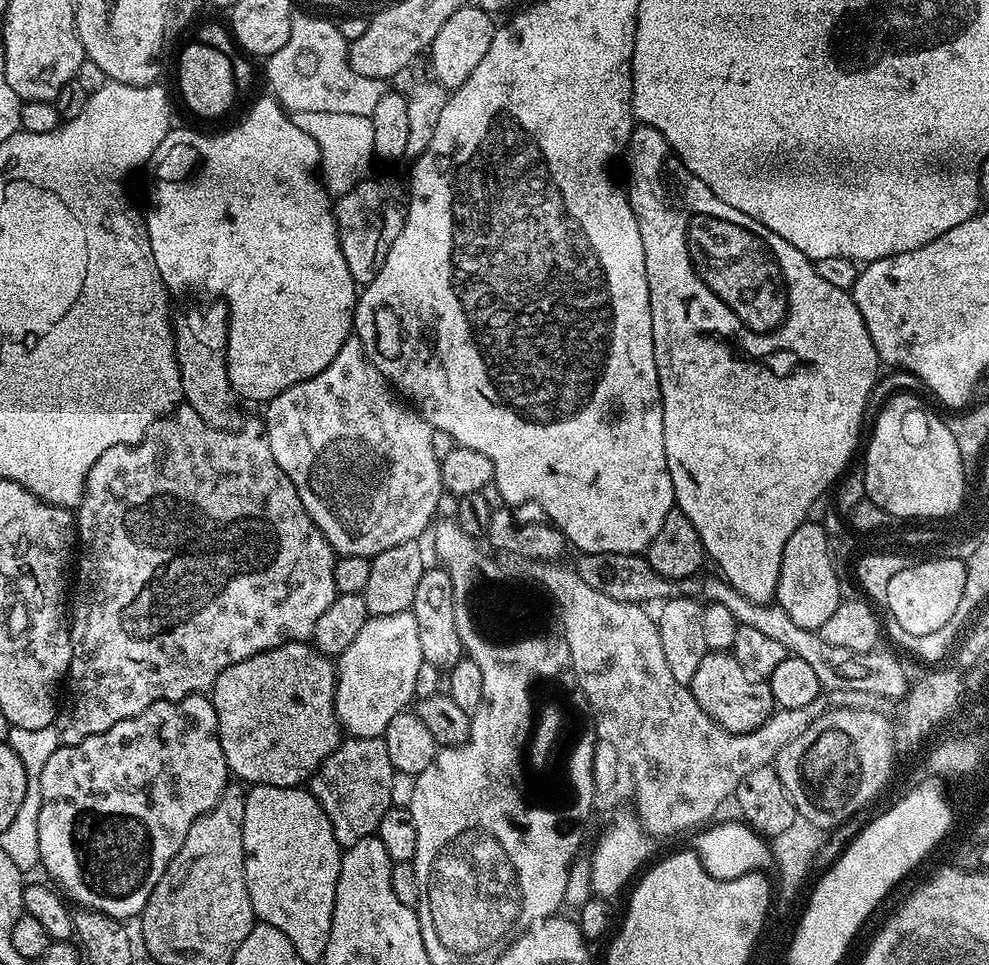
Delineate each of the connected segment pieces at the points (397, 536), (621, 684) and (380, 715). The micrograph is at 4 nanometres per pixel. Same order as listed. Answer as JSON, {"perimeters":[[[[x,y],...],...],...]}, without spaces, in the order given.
{"perimeters":[[[[354,334],[334,354],[334,362],[326,370],[267,401],[268,413],[263,413],[262,419],[268,429],[270,450],[274,450],[274,462],[286,470],[286,478],[294,482],[306,514],[340,556],[371,558],[390,550],[390,546],[419,541],[437,515],[444,484],[440,481],[441,457],[438,452],[436,456],[432,441],[434,429],[415,407],[399,402],[404,403],[369,362],[362,342]]],[[[554,562],[551,568],[548,568],[548,588],[552,588],[552,592],[556,592],[556,596],[560,596],[560,604],[564,609],[564,622],[568,628],[568,638],[570,650],[570,662],[572,663],[571,675],[576,676],[576,684],[584,691],[584,696],[588,699],[588,704],[592,707],[592,716],[596,719],[594,729],[596,732],[596,742],[592,755],[593,766],[593,786],[595,795],[601,804],[616,804],[619,800],[628,800],[633,796],[636,799],[635,815],[638,817],[641,825],[653,837],[668,836],[674,832],[684,832],[687,828],[691,830],[699,829],[701,826],[707,825],[712,819],[711,816],[723,806],[729,803],[730,797],[735,793],[738,782],[742,782],[742,778],[746,778],[746,774],[750,774],[750,770],[758,770],[758,766],[763,764],[772,764],[776,759],[776,755],[782,751],[790,742],[794,742],[794,738],[798,738],[798,734],[802,734],[802,730],[806,730],[826,711],[825,701],[823,699],[810,702],[810,706],[798,706],[798,710],[776,710],[768,717],[766,722],[762,722],[762,726],[758,726],[752,732],[728,732],[720,724],[715,724],[708,715],[702,710],[702,706],[698,706],[698,702],[692,697],[692,689],[687,684],[680,684],[678,678],[674,678],[674,674],[670,674],[670,666],[666,666],[666,658],[662,654],[662,638],[660,637],[659,623],[647,611],[647,607],[639,604],[627,604],[626,602],[618,602],[614,598],[606,598],[606,594],[598,594],[593,592],[592,586],[580,584],[580,578],[568,575],[568,572],[559,570],[559,563]]],[[[410,610],[369,618],[366,626],[362,626],[362,634],[358,634],[358,638],[354,638],[350,646],[346,646],[336,664],[336,718],[343,731],[349,737],[362,739],[383,737],[386,726],[390,726],[390,718],[405,711],[413,703],[418,682],[418,666],[422,666],[423,661],[418,622]]]]}

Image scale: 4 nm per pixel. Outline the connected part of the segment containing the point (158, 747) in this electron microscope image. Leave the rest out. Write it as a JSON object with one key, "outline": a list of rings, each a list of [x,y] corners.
{"outline":[[[204,694],[187,696],[178,701],[159,700],[132,720],[118,722],[118,726],[110,726],[110,730],[102,734],[94,734],[77,744],[63,745],[58,750],[54,750],[54,754],[50,754],[50,759],[40,775],[42,810],[38,813],[38,850],[43,871],[48,871],[57,880],[55,883],[62,889],[63,895],[69,901],[77,900],[81,909],[104,912],[107,916],[113,916],[115,920],[121,922],[127,921],[127,916],[139,917],[154,886],[158,886],[158,878],[162,878],[166,866],[170,866],[174,854],[178,854],[182,842],[186,842],[186,834],[190,834],[190,826],[194,826],[194,822],[203,812],[209,812],[216,805],[229,780],[228,763],[220,745],[216,711],[211,699]]]}

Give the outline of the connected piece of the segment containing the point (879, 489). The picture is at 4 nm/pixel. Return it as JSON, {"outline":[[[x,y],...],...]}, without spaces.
{"outline":[[[892,396],[876,416],[868,453],[862,459],[865,472],[865,494],[882,510],[896,513],[945,513],[958,508],[961,494],[960,460],[956,444],[945,431],[945,421],[939,419],[916,396]]]}

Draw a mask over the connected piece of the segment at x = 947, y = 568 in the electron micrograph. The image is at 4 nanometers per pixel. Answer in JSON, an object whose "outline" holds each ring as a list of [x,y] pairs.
{"outline":[[[924,558],[909,563],[908,567],[894,575],[887,589],[884,602],[891,619],[911,634],[931,634],[951,625],[959,617],[959,603],[964,599],[967,584],[967,566],[960,558]]]}

